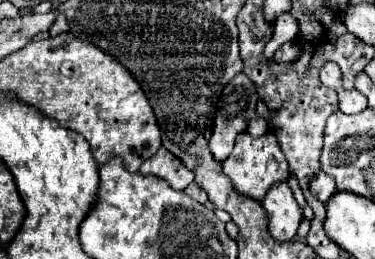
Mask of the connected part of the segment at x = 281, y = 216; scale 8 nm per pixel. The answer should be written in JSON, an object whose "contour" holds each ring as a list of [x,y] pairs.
{"contour":[[[280,182],[268,190],[262,208],[268,214],[268,232],[274,240],[284,242],[296,236],[298,224],[302,220],[302,210],[286,182]]]}

